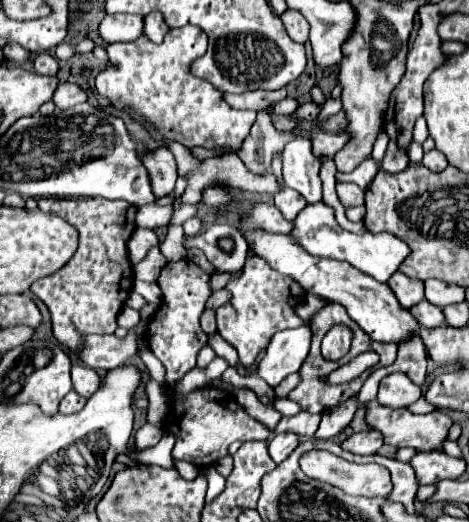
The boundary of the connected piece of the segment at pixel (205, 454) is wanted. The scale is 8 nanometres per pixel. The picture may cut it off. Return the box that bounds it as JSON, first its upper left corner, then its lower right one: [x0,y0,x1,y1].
[167,388,271,466]

